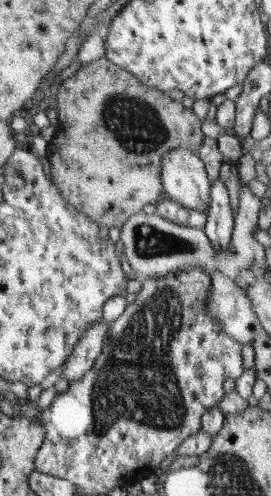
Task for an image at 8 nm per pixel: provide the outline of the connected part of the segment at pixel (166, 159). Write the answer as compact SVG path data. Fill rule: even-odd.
M185 147L169 150L161 157L161 178L167 198L199 212L209 208L211 183L198 152Z

